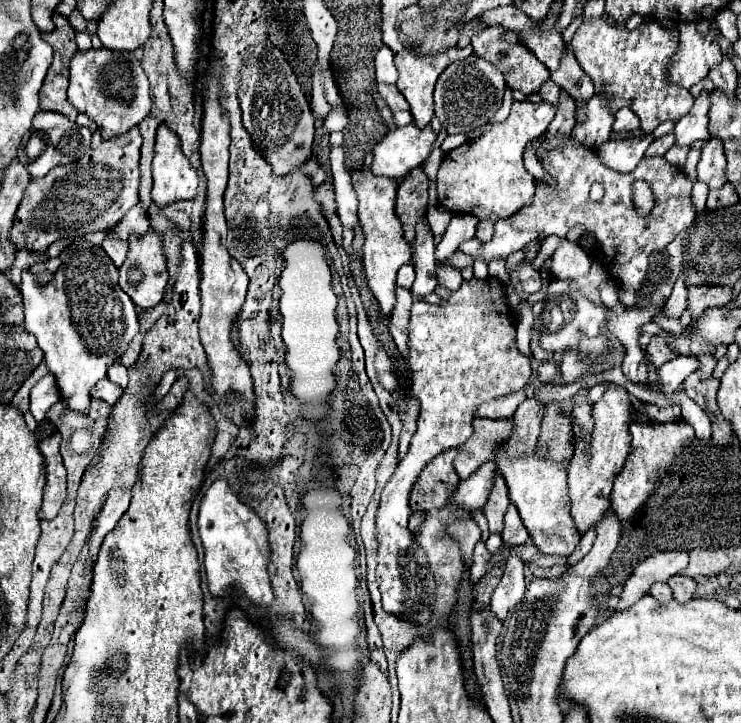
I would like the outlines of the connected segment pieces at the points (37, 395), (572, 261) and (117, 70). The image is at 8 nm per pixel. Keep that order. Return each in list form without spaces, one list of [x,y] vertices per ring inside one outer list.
[[[51,374],[43,376],[31,390],[31,414],[37,422],[41,422],[47,414],[47,410],[59,402],[59,388],[55,388],[55,378]]]
[[[563,238],[559,248],[553,252],[551,274],[555,278],[577,280],[577,278],[585,276],[589,272],[589,268],[591,268],[591,260],[583,252],[583,248],[579,244],[573,244],[567,238]]]
[[[91,48],[79,52],[71,60],[71,78],[67,90],[69,102],[87,114],[101,130],[103,138],[113,138],[137,126],[151,110],[149,80],[133,52],[111,52],[107,48]]]

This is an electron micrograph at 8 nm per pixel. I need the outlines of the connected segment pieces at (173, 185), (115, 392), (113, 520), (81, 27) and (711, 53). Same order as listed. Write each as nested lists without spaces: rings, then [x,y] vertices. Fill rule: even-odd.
[[[159,126],[153,158],[153,202],[165,208],[177,200],[191,200],[197,194],[197,182],[197,170],[181,152],[175,132]]]
[[[103,378],[103,380],[101,380],[99,384],[95,384],[93,390],[91,390],[91,396],[93,396],[93,398],[101,398],[101,400],[105,400],[105,402],[111,404],[111,406],[121,398],[121,394],[123,394],[121,386],[113,384],[109,378]]]
[[[113,488],[105,500],[105,506],[103,506],[103,512],[97,520],[97,530],[93,532],[91,540],[89,540],[89,548],[93,554],[99,552],[99,546],[103,542],[103,536],[107,532],[111,532],[117,524],[117,520],[125,514],[125,510],[129,508],[129,500],[131,500],[131,492],[125,490],[125,488]]]
[[[73,10],[73,14],[69,16],[69,22],[71,26],[77,30],[77,32],[89,32],[89,34],[95,34],[97,32],[97,22],[89,22],[85,20],[79,10]]]
[[[693,22],[679,24],[679,40],[679,52],[669,64],[669,82],[689,90],[699,84],[719,60],[723,60],[723,54],[717,38],[711,32],[701,36]]]

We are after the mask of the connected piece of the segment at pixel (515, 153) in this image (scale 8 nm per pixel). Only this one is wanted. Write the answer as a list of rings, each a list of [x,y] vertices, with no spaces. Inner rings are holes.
[[[513,102],[505,122],[487,124],[481,136],[467,140],[463,146],[445,154],[437,174],[437,196],[449,212],[475,214],[477,218],[509,218],[531,202],[535,178],[523,166],[523,150],[527,140],[541,136],[553,120],[557,108],[549,102]]]

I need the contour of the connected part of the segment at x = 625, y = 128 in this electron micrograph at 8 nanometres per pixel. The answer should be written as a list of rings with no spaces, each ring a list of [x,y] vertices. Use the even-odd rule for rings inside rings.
[[[621,108],[615,114],[615,124],[613,124],[615,132],[633,132],[637,128],[639,128],[639,118],[629,108]]]

